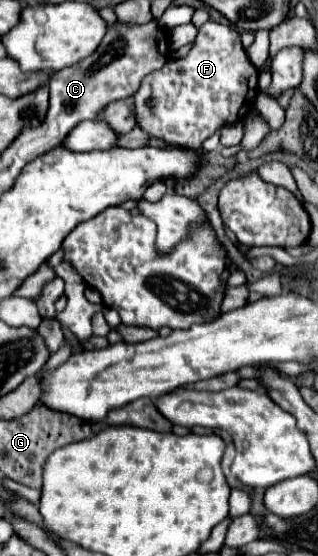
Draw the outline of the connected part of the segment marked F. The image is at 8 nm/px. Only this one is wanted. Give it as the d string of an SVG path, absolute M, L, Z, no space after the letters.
M209 21L199 27L195 45L191 47L191 51L185 57L171 59L163 69L149 73L143 79L139 91L133 95L137 127L141 127L147 135L165 141L167 145L183 145L183 147L199 149L201 143L207 137L211 137L217 129L243 121L245 115L253 109L253 99L255 99L255 95L259 95L257 75L259 75L259 71L251 65L243 45L241 45L239 33L235 29L231 29L229 25Z

